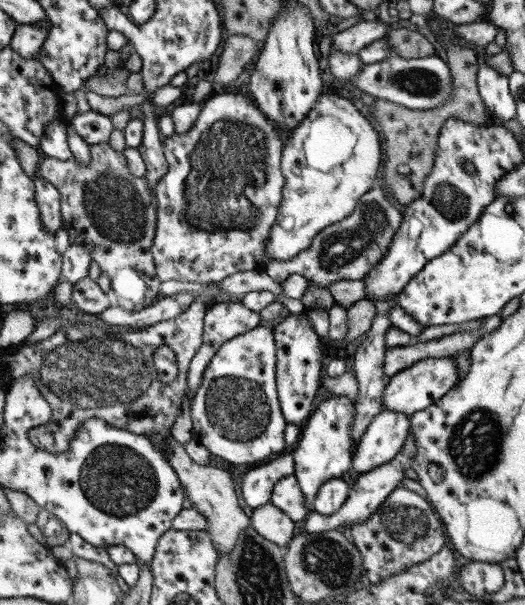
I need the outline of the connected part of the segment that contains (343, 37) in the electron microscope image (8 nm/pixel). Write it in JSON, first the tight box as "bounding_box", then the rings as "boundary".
{"bounding_box":[332,19,393,54],"boundary":[[[360,19],[351,27],[336,32],[333,38],[332,51],[334,53],[358,54],[359,51],[372,42],[383,39],[393,21],[381,22],[379,19],[367,21]]]}

